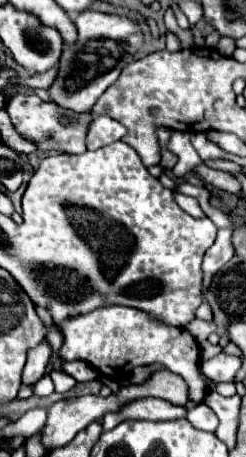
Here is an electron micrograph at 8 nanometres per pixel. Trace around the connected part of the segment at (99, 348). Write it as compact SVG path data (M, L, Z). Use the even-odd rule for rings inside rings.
M121 305L101 307L91 315L79 315L75 319L69 319L67 323L61 323L59 329L63 333L63 345L59 349L63 361L75 361L75 359L87 361L103 375L113 379L123 379L127 371L131 373L131 369L139 365L163 363L169 371L181 375L187 381L191 401L201 403L207 393L207 385L197 373L199 345L195 337L183 327L171 327L167 323L159 323L159 319L151 317L147 311L133 309L133 307L125 309ZM87 343L91 345L91 355L87 353Z

